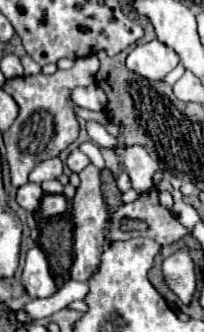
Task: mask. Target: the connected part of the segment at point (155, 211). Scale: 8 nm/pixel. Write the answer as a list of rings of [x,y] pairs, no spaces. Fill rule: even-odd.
[[[158,170],[154,174],[150,190],[144,190],[138,194],[138,198],[130,204],[122,204],[120,208],[130,208],[130,218],[138,218],[148,222],[148,230],[140,232],[140,236],[148,236],[156,240],[158,244],[176,244],[182,240],[188,232],[186,228],[174,218],[174,214],[160,206],[158,202],[158,184],[162,180],[162,172]]]

